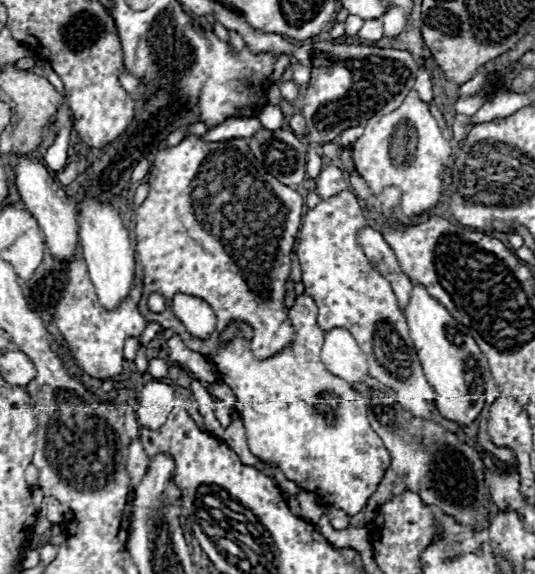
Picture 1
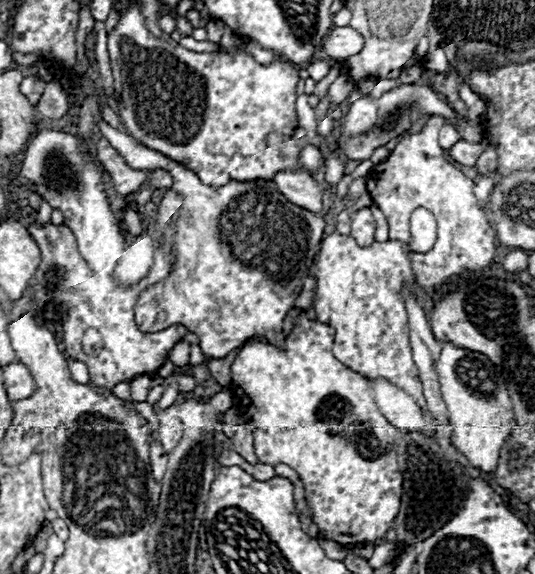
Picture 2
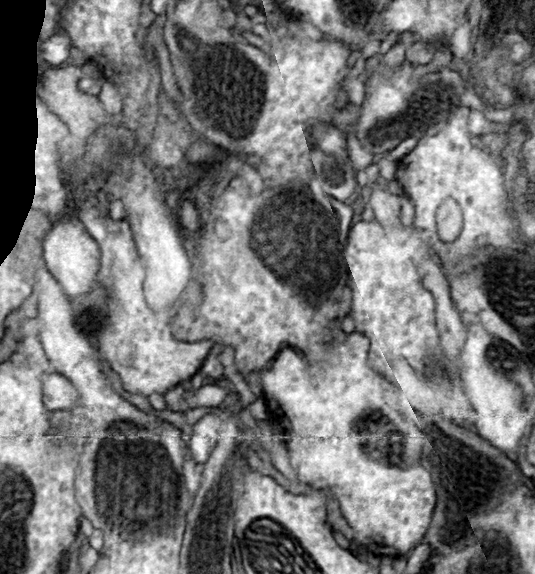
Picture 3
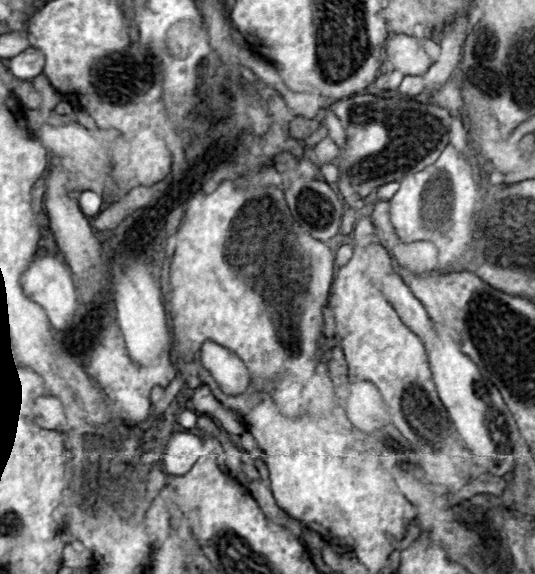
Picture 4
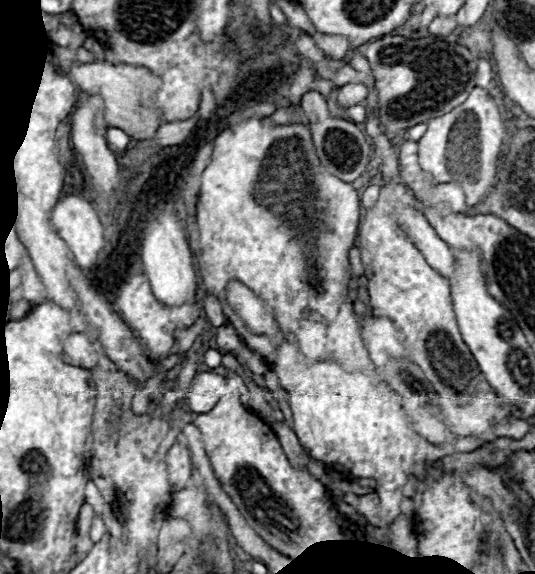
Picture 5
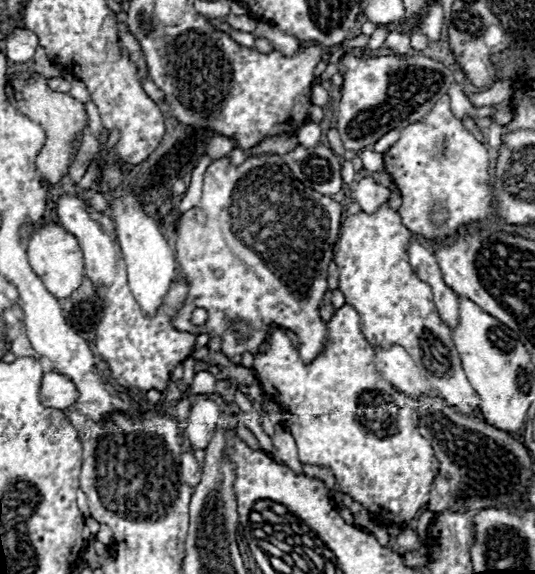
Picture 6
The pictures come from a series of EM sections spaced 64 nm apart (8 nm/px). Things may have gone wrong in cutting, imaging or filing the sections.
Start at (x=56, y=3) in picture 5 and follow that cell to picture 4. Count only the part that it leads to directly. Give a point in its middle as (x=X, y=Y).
(x=29, y=64)

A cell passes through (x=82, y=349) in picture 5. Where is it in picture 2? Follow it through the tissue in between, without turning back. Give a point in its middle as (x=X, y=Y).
(x=19, y=382)

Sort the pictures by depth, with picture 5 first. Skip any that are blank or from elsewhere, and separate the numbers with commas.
5, 4, 1, 6, 3, 2

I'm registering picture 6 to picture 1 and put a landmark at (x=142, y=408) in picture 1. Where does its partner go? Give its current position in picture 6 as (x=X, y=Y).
(x=191, y=425)

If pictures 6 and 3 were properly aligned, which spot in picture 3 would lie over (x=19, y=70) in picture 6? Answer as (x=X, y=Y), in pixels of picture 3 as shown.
(x=51, y=70)

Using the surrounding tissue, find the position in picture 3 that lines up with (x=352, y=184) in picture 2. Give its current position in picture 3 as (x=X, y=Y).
(x=379, y=173)

